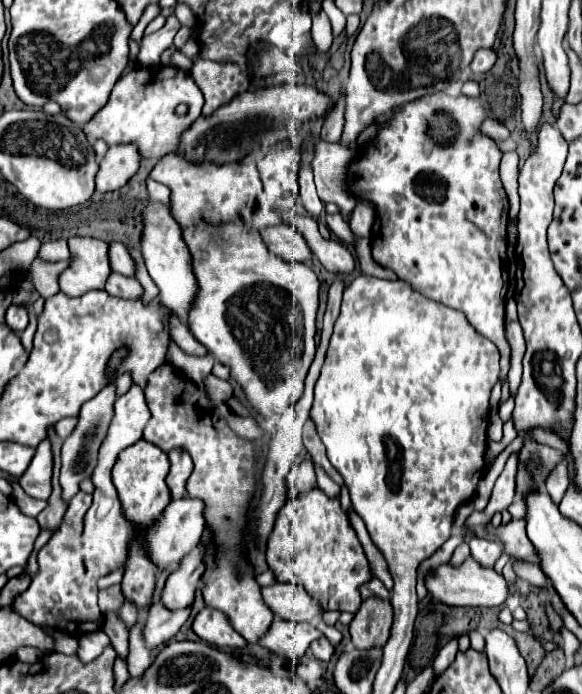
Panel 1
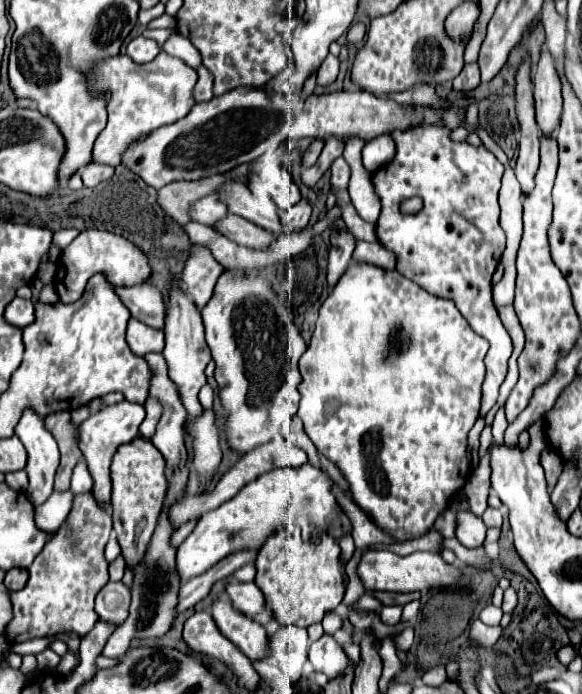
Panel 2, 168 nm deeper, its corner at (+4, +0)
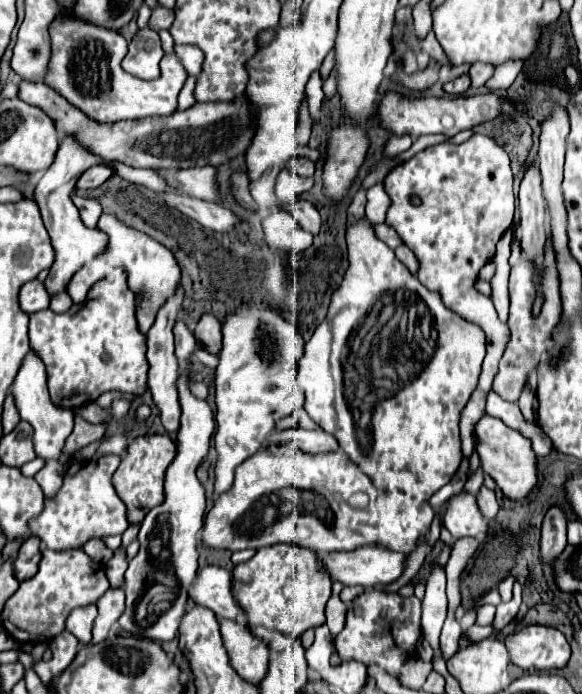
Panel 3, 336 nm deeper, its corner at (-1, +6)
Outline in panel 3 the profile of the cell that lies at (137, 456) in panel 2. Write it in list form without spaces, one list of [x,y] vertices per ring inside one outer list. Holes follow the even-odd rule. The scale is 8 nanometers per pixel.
[[[144,435],[144,437],[136,437],[128,445],[120,469],[114,473],[112,481],[116,493],[128,507],[130,523],[140,523],[152,507],[164,501],[164,473],[172,463],[174,453],[176,453],[176,445],[168,435]]]

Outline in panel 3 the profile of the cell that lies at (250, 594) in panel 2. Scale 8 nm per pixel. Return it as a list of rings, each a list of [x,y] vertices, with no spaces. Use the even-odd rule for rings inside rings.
[[[206,565],[196,573],[194,585],[190,585],[190,599],[200,605],[214,611],[218,619],[242,619],[242,609],[238,607],[234,595],[232,595],[232,579],[230,571]]]

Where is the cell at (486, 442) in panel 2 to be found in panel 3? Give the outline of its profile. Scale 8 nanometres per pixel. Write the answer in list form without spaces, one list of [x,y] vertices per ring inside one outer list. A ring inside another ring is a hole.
[[[481,466],[468,477],[464,488],[468,493],[476,495],[484,483],[484,472]]]

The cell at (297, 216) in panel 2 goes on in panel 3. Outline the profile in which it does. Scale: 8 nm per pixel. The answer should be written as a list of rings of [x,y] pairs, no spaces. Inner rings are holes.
[[[286,211],[270,213],[262,221],[262,231],[264,231],[264,243],[268,247],[280,249],[280,251],[292,251],[292,253],[302,253],[306,247],[312,245],[312,239],[314,239]]]

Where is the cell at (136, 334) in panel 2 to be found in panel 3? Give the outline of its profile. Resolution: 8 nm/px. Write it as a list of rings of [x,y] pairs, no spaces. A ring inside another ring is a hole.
[[[104,213],[98,221],[98,227],[102,231],[108,233],[110,243],[108,243],[108,251],[104,255],[94,257],[90,263],[86,263],[80,271],[80,275],[74,275],[70,285],[68,285],[68,295],[72,297],[74,303],[82,303],[88,297],[88,291],[92,289],[94,283],[98,283],[100,279],[104,279],[110,271],[114,269],[124,269],[128,275],[128,287],[134,293],[144,291],[144,299],[138,303],[136,309],[136,317],[138,317],[138,327],[142,333],[148,333],[150,325],[154,325],[154,315],[156,309],[162,307],[162,303],[172,295],[172,291],[178,287],[180,283],[180,269],[178,269],[178,261],[174,261],[174,255],[170,253],[170,249],[166,249],[164,245],[160,245],[158,241],[154,241],[150,235],[138,231],[138,229],[130,229],[126,223],[118,221],[118,217]]]

